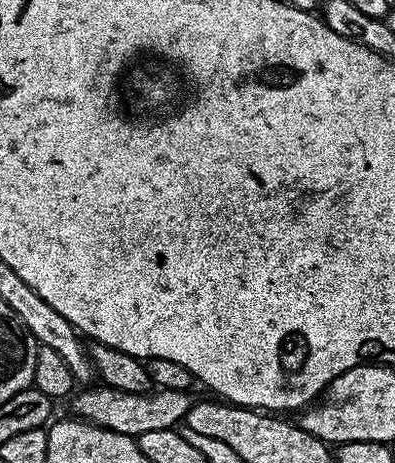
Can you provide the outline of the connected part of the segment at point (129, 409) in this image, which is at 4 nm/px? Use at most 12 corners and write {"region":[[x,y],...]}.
{"region":[[106,385],[70,403],[83,422],[138,437],[178,428],[186,391],[125,393]]}

